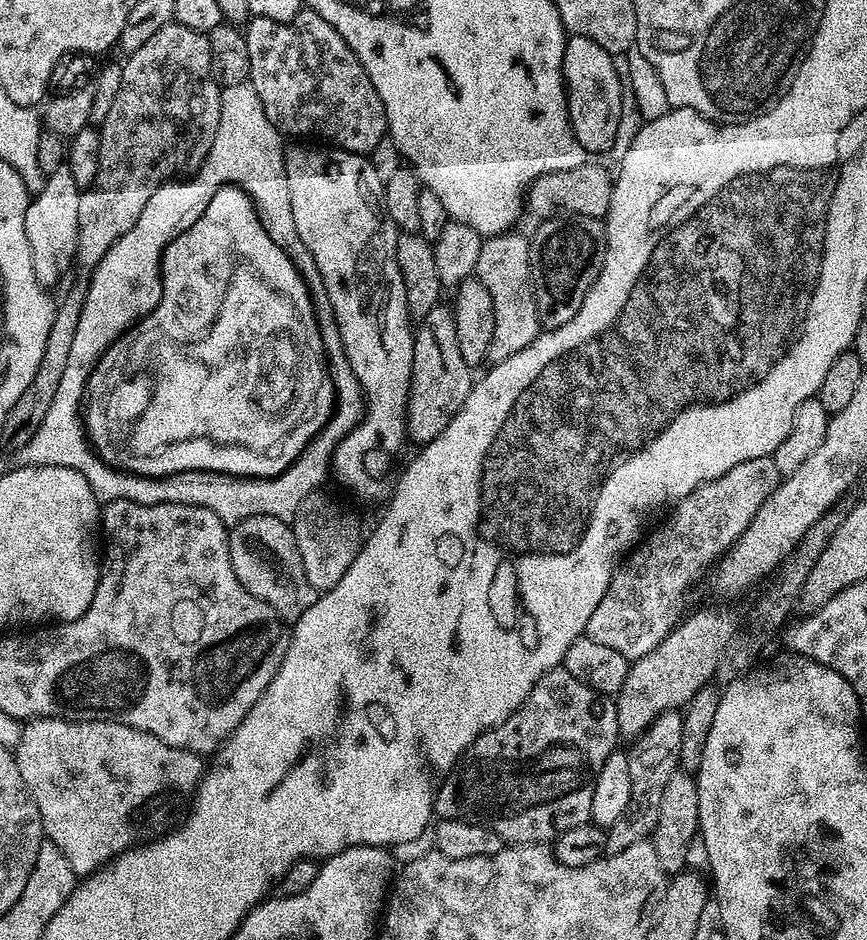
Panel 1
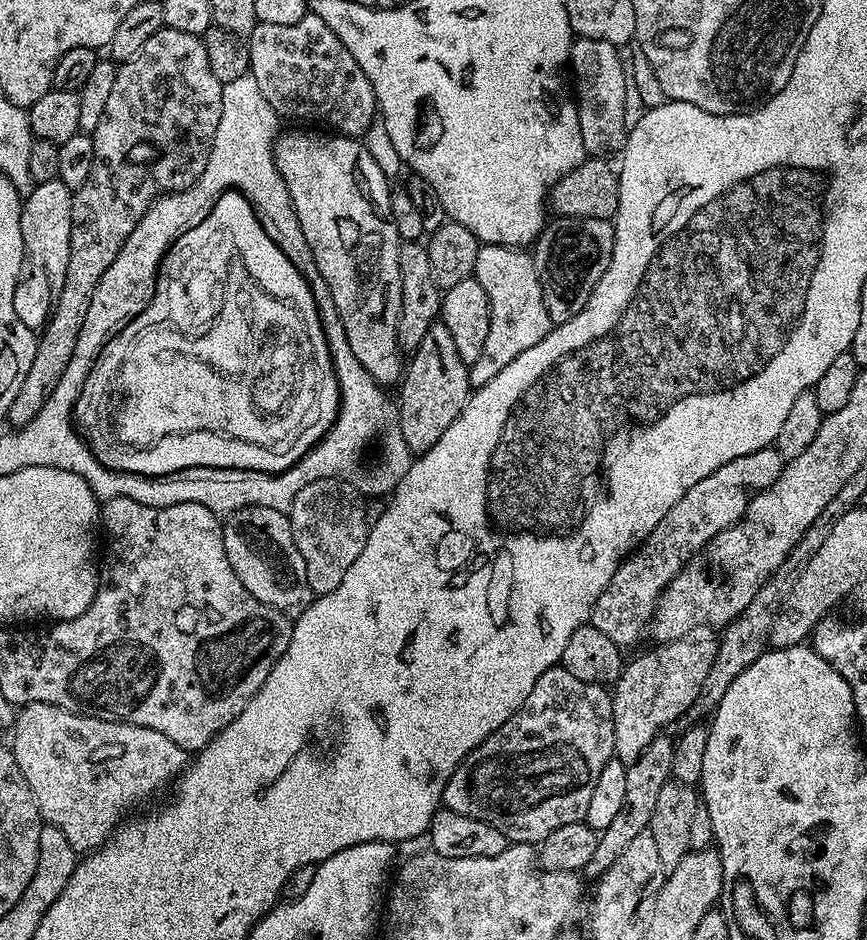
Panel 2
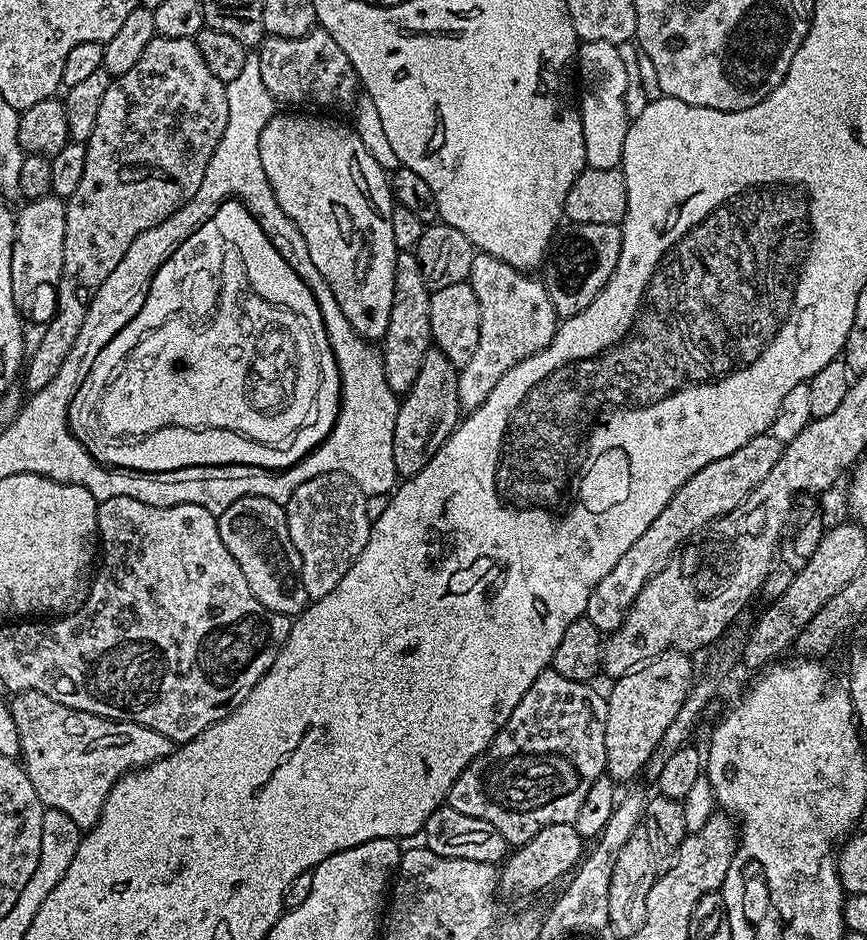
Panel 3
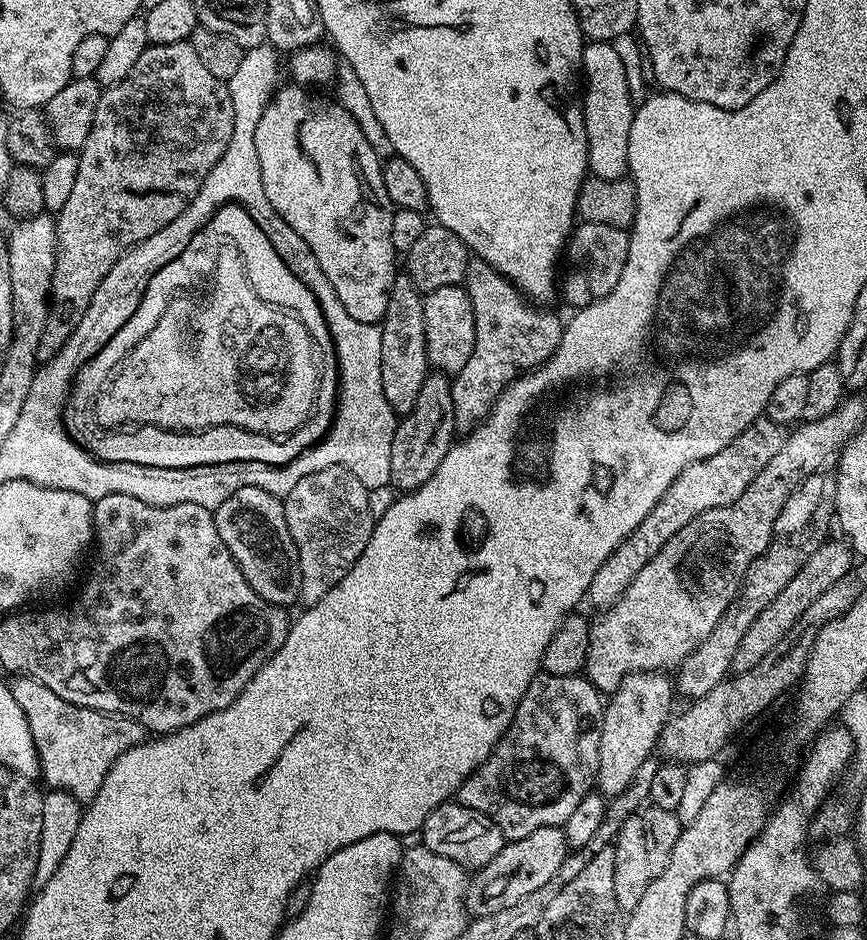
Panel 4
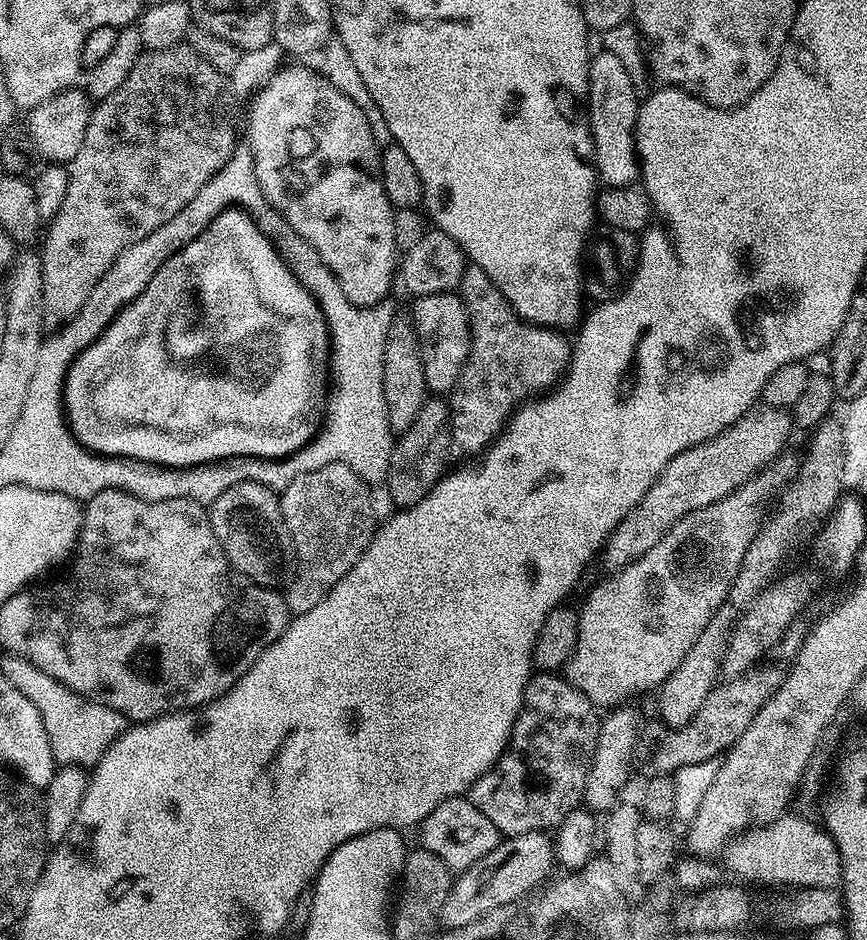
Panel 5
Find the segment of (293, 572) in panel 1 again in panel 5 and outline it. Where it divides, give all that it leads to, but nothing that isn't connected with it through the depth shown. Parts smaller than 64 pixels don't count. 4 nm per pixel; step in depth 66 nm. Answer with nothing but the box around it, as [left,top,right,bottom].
[208,480,294,589]

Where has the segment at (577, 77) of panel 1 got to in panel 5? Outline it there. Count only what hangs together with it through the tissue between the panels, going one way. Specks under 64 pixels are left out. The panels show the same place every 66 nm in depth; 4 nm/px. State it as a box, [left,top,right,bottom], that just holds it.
[586,50,641,188]

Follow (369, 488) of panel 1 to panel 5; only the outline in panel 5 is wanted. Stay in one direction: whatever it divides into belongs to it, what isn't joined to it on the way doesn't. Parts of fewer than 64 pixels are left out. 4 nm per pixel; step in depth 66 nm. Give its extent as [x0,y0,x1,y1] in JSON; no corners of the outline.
[246,62,398,308]

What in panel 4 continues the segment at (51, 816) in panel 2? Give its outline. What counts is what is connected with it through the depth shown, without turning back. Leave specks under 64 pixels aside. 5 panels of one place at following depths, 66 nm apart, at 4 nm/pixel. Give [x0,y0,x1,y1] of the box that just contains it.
[10,675,146,800]

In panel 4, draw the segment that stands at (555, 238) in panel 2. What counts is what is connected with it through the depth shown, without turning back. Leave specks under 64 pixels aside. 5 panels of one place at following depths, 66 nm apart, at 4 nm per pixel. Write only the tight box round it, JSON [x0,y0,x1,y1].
[558,223,628,310]

